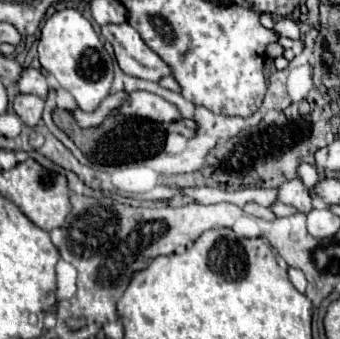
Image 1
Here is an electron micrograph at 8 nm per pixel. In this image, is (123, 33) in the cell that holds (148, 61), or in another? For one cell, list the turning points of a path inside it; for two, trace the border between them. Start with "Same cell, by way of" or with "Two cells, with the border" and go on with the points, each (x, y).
Same cell, by way of (132, 50)

